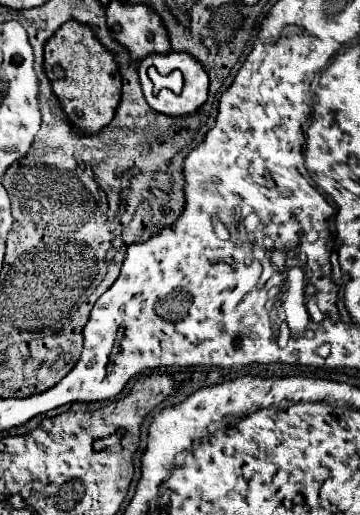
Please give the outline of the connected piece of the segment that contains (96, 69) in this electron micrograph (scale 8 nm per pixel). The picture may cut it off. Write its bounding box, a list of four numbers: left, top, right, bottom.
[43,20,121,136]

